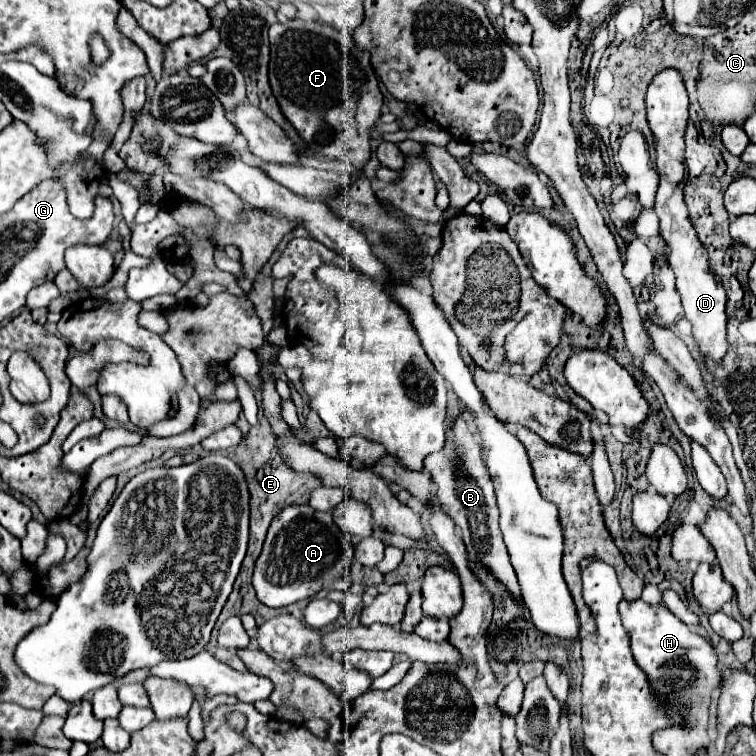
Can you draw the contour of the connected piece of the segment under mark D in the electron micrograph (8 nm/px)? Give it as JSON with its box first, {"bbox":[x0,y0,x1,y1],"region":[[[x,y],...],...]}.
{"bbox":[646,68,728,366],"region":[[[666,68],[658,72],[646,94],[646,108],[648,108],[648,124],[654,132],[654,138],[658,142],[658,158],[656,168],[660,172],[660,186],[656,194],[654,212],[660,218],[660,232],[662,238],[672,248],[672,254],[668,258],[670,268],[676,274],[676,288],[682,296],[684,316],[692,324],[692,336],[698,344],[698,352],[704,360],[712,360],[714,366],[720,366],[722,358],[728,352],[728,340],[726,340],[726,292],[722,284],[716,282],[714,274],[708,266],[708,254],[704,246],[700,244],[694,228],[688,220],[688,210],[682,196],[684,186],[684,130],[688,122],[688,94],[684,86],[682,72],[676,68]]]}

